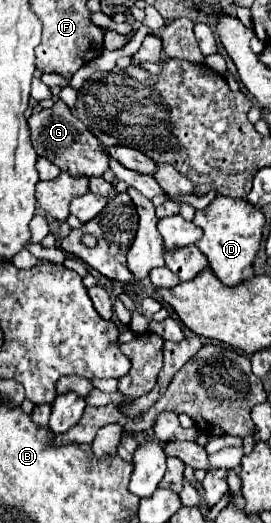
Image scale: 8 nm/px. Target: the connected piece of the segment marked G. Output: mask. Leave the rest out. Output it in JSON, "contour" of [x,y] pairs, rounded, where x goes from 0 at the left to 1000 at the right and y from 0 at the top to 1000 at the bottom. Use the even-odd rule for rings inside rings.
{"contour":[[[207,191],[192,207],[162,207],[118,218],[103,226],[103,241],[133,294],[207,314],[229,329],[251,329],[258,337],[376,337],[399,325],[399,291],[376,287],[376,275],[229,191]]]}

